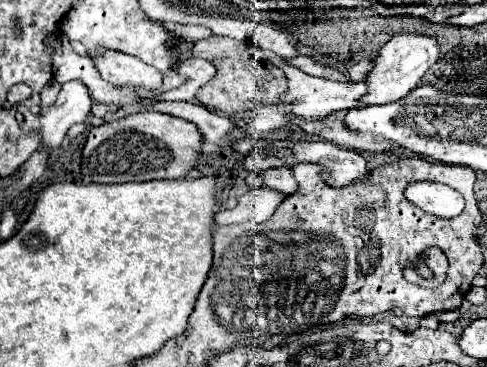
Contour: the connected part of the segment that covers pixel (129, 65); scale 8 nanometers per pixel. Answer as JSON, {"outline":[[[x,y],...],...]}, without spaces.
{"outline":[[[102,52],[94,64],[100,70],[102,78],[114,86],[142,88],[148,92],[154,92],[162,86],[162,72],[122,52]]]}

